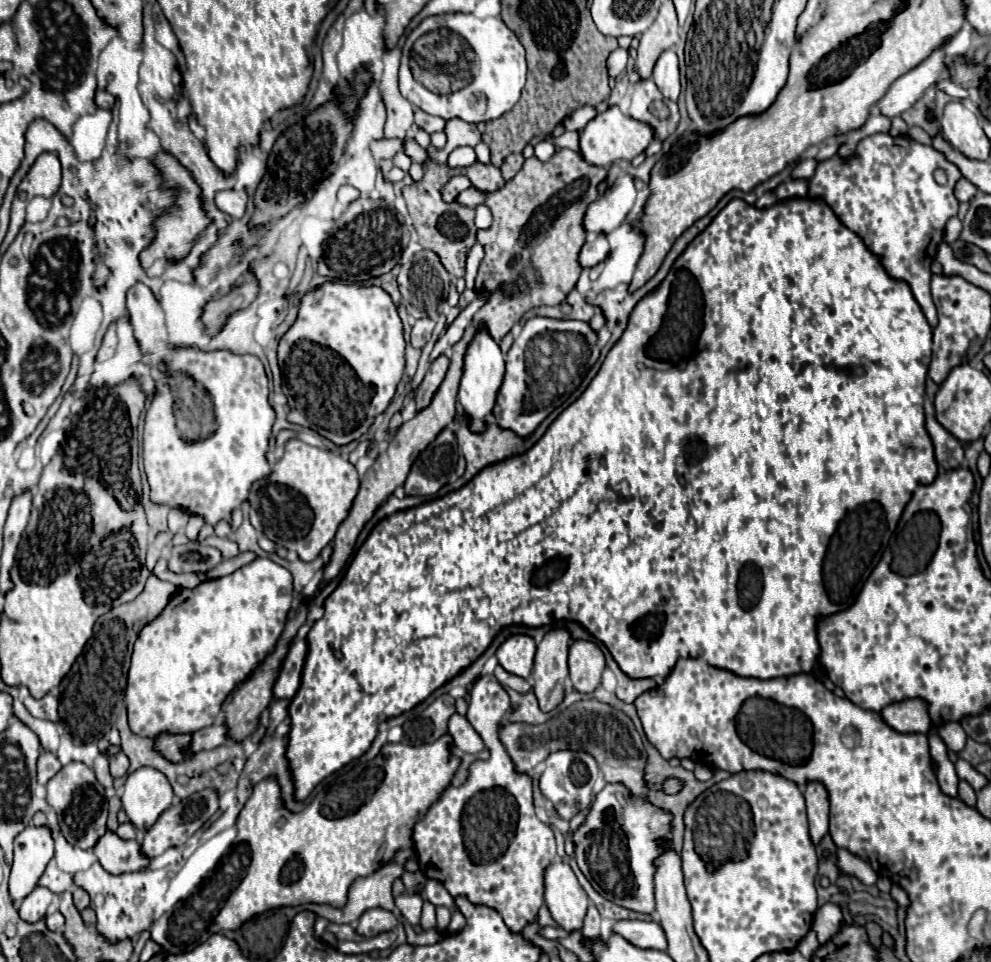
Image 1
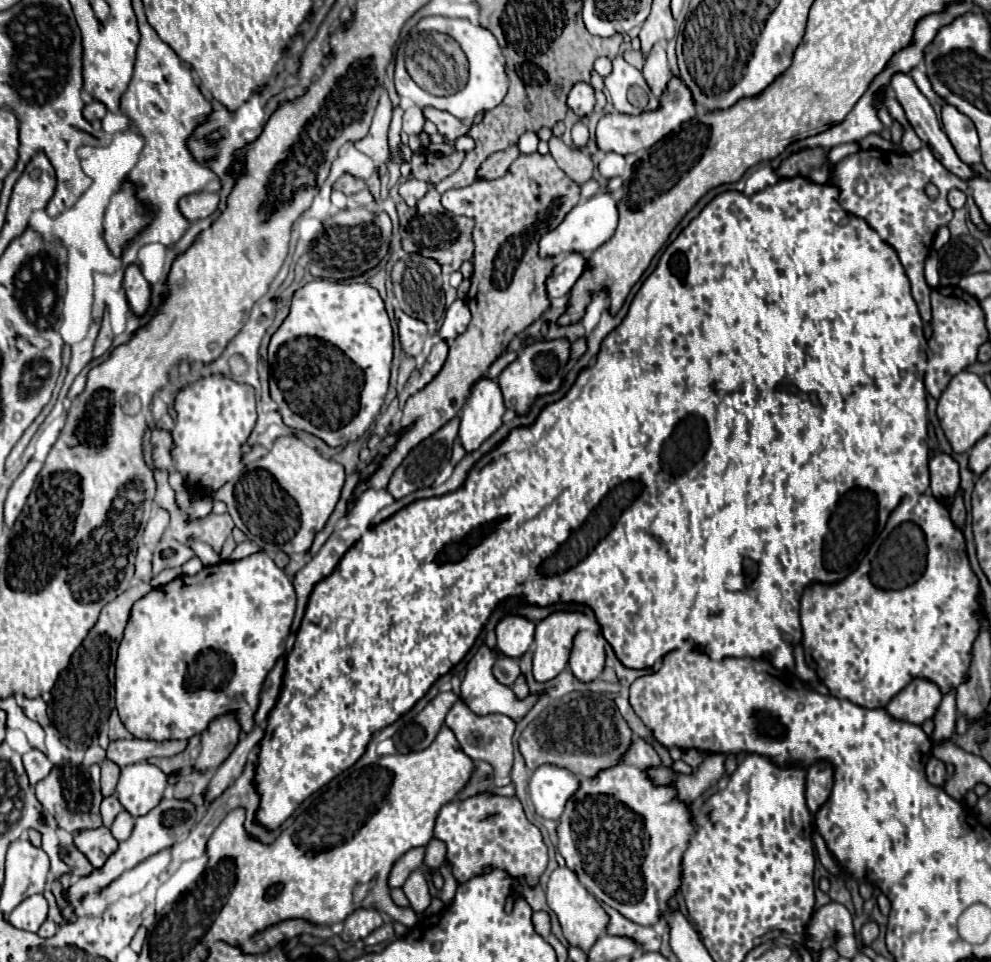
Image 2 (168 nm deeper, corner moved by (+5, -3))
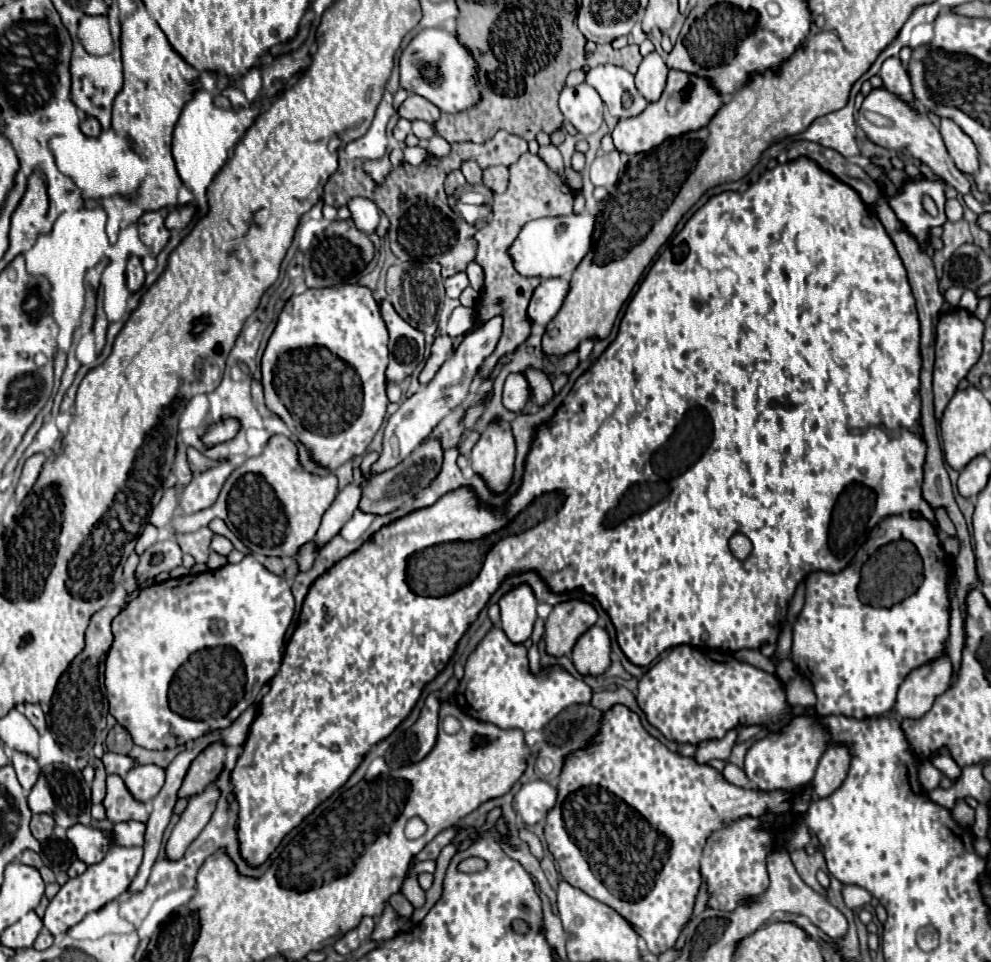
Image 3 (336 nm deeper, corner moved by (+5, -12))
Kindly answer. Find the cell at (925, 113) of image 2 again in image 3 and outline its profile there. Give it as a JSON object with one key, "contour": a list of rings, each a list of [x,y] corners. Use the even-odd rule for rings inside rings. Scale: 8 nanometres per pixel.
{"contour":[[[889,57],[881,71],[879,71],[883,85],[887,89],[891,89],[891,93],[899,93],[899,97],[903,97],[905,101],[911,101],[911,105],[915,105],[913,97],[911,97],[911,81],[907,81],[907,71],[901,65],[899,57]]]}

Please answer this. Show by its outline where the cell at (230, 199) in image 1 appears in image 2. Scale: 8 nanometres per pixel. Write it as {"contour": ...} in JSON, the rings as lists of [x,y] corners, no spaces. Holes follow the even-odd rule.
{"contour":[[[211,192],[191,194],[179,202],[183,216],[187,216],[189,220],[207,218],[217,210],[217,206],[219,206],[219,194],[211,194]]]}

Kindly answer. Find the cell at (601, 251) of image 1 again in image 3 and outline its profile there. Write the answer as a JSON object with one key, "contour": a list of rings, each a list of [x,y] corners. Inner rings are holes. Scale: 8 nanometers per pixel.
{"contour":[[[555,279],[541,281],[539,287],[535,289],[537,299],[531,297],[527,307],[527,319],[531,321],[531,325],[547,325],[559,311],[565,295],[567,295],[567,281]]]}

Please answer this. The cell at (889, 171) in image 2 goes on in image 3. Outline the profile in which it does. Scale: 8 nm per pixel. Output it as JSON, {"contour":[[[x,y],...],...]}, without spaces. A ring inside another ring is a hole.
{"contour":[[[909,179],[895,197],[889,197],[889,205],[895,209],[899,221],[919,237],[919,243],[925,247],[925,239],[929,237],[929,229],[935,225],[943,225],[947,221],[943,205],[945,205],[945,183],[943,181],[929,181],[929,179]],[[923,195],[931,195],[939,209],[937,217],[931,217],[923,205]]]}

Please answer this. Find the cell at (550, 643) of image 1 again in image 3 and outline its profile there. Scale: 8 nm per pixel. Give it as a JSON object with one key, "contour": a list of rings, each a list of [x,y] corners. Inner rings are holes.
{"contour":[[[569,599],[553,607],[545,621],[547,653],[561,657],[571,653],[579,635],[583,635],[597,621],[597,611],[591,603]]]}

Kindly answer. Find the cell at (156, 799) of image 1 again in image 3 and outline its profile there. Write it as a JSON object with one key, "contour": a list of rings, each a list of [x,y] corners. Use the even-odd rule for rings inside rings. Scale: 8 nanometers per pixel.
{"contour":[[[149,763],[149,765],[135,765],[125,775],[125,785],[139,801],[151,801],[155,793],[163,787],[165,781],[165,769]]]}

